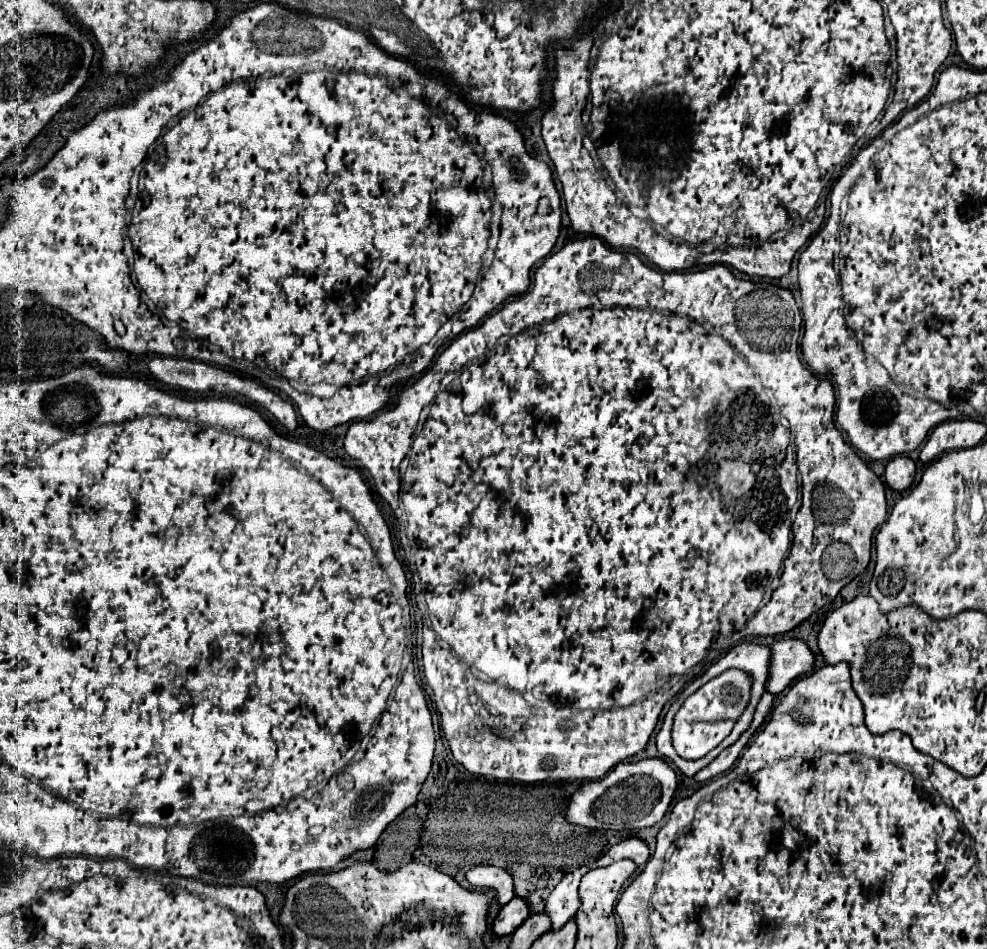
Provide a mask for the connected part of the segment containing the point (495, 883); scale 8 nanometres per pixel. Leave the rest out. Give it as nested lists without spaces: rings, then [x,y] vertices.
[[[474,866],[466,872],[466,880],[476,888],[492,888],[500,904],[506,904],[514,898],[514,880],[512,874],[498,866]]]

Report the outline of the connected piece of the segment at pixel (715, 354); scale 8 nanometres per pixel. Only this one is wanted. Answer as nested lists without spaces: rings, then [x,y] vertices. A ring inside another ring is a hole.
[[[588,236],[588,238],[584,238],[584,240],[574,240],[574,242],[568,242],[568,244],[566,244],[566,246],[564,246],[564,248],[562,248],[562,250],[560,250],[560,252],[556,252],[556,254],[552,254],[552,256],[550,256],[550,258],[546,258],[546,260],[544,260],[544,264],[542,264],[542,266],[540,266],[540,268],[538,268],[538,270],[536,270],[536,272],[534,272],[534,286],[532,286],[532,290],[526,290],[526,292],[524,292],[524,294],[520,294],[520,296],[516,296],[516,298],[512,298],[512,300],[510,300],[510,302],[506,302],[506,304],[504,304],[504,306],[502,306],[502,308],[500,308],[500,310],[498,310],[498,312],[496,312],[496,314],[492,314],[492,316],[488,316],[488,318],[486,318],[486,320],[484,320],[484,322],[482,322],[482,324],[480,324],[480,326],[476,326],[476,328],[472,328],[472,330],[468,330],[468,332],[464,332],[464,334],[460,334],[460,338],[456,338],[456,340],[454,340],[454,342],[452,342],[452,344],[450,344],[450,346],[448,346],[448,348],[446,348],[446,350],[444,350],[444,352],[442,352],[442,354],[440,354],[440,356],[438,356],[438,358],[436,358],[436,360],[434,360],[434,364],[432,364],[432,366],[430,366],[430,370],[428,370],[428,372],[424,372],[424,374],[422,374],[422,376],[420,376],[420,378],[416,378],[416,380],[414,380],[414,382],[412,382],[412,384],[406,384],[406,386],[402,386],[402,388],[400,388],[400,390],[398,390],[398,394],[396,394],[396,404],[394,404],[394,406],[390,406],[390,408],[386,408],[386,412],[378,412],[378,414],[376,414],[376,418],[372,418],[372,420],[360,420],[360,422],[354,422],[354,424],[350,424],[350,428],[348,428],[348,432],[346,432],[346,438],[344,438],[344,450],[346,450],[346,452],[348,452],[348,454],[350,454],[350,456],[352,456],[352,458],[358,458],[358,460],[360,460],[360,462],[362,462],[362,466],[364,466],[364,468],[368,468],[368,472],[370,472],[370,474],[372,474],[372,478],[374,478],[374,484],[376,484],[376,490],[378,490],[378,494],[380,494],[380,496],[382,496],[382,498],[384,498],[384,500],[386,500],[386,502],[388,502],[388,504],[390,504],[390,507],[391,507],[391,508],[392,508],[392,510],[393,510],[393,512],[394,512],[394,513],[395,513],[395,516],[396,516],[396,518],[397,518],[397,519],[398,519],[398,522],[399,522],[399,529],[400,529],[400,532],[399,532],[399,533],[400,533],[400,534],[399,534],[399,538],[398,538],[398,539],[399,539],[399,543],[400,543],[400,544],[401,544],[401,546],[402,546],[402,547],[403,547],[403,548],[404,548],[404,551],[406,551],[406,553],[409,553],[409,554],[410,554],[410,555],[412,555],[412,556],[413,556],[413,554],[415,554],[415,553],[414,553],[414,552],[413,552],[413,550],[414,550],[414,549],[413,549],[413,538],[414,538],[414,540],[416,540],[416,544],[418,544],[418,550],[416,550],[416,568],[418,568],[418,574],[420,574],[420,580],[422,580],[422,586],[424,586],[424,596],[425,596],[425,599],[426,599],[426,604],[427,604],[427,607],[428,607],[428,612],[430,612],[430,621],[427,621],[427,622],[428,622],[428,623],[427,623],[427,624],[428,624],[428,625],[427,625],[427,626],[426,626],[426,623],[425,623],[425,625],[424,625],[424,626],[423,626],[423,628],[422,628],[422,631],[423,631],[423,642],[422,642],[422,666],[424,666],[424,676],[426,676],[426,682],[428,682],[428,684],[430,684],[430,686],[432,686],[432,690],[434,690],[434,696],[436,696],[436,706],[438,706],[438,712],[440,712],[440,724],[442,724],[442,730],[444,730],[444,736],[446,736],[446,740],[448,740],[448,742],[450,742],[450,750],[452,750],[452,754],[454,754],[454,758],[456,758],[456,760],[458,760],[458,762],[460,762],[460,764],[462,764],[462,766],[464,766],[464,768],[466,768],[466,770],[468,770],[468,772],[472,772],[472,774],[480,774],[480,776],[486,776],[486,778],[496,778],[496,780],[518,780],[518,782],[524,782],[524,784],[538,784],[538,783],[561,783],[561,782],[564,782],[564,783],[565,783],[565,782],[577,782],[577,783],[581,783],[581,782],[587,782],[587,781],[590,781],[590,780],[598,780],[598,778],[602,778],[602,776],[604,776],[604,774],[606,774],[606,772],[610,772],[610,770],[612,770],[612,768],[614,768],[614,766],[616,766],[616,764],[618,764],[618,762],[622,762],[622,760],[626,760],[626,758],[628,758],[628,756],[634,756],[634,754],[636,754],[636,752],[640,752],[640,750],[642,750],[642,748],[644,748],[644,746],[646,746],[646,744],[648,744],[648,740],[650,740],[650,736],[652,736],[652,732],[654,732],[654,728],[656,728],[656,722],[658,722],[658,716],[660,716],[660,712],[662,712],[662,708],[664,708],[664,704],[666,704],[666,702],[670,702],[670,700],[672,700],[672,698],[674,698],[674,696],[676,696],[676,694],[678,694],[678,692],[680,692],[680,690],[682,690],[682,688],[684,688],[684,686],[686,686],[686,684],[688,684],[688,682],[690,682],[690,680],[692,680],[692,678],[694,678],[694,676],[696,676],[696,672],[694,672],[694,668],[692,668],[692,666],[696,666],[696,664],[700,664],[700,662],[702,662],[702,660],[704,660],[704,658],[706,658],[706,656],[708,656],[708,654],[710,654],[710,652],[712,652],[712,644],[714,644],[714,638],[716,638],[716,636],[718,636],[718,632],[720,632],[720,640],[724,640],[724,638],[732,638],[732,637],[733,637],[733,638],[732,638],[732,639],[726,639],[726,640],[728,640],[728,641],[727,641],[727,644],[729,644],[729,645],[723,645],[723,646],[725,646],[725,647],[724,647],[724,648],[723,648],[723,646],[722,646],[722,647],[720,647],[720,644],[719,644],[719,645],[717,645],[717,646],[718,646],[718,648],[719,648],[719,654],[721,654],[721,653],[722,653],[722,652],[724,652],[724,651],[727,651],[727,650],[724,650],[724,649],[730,649],[730,648],[731,648],[731,647],[733,647],[733,646],[735,646],[735,645],[737,645],[737,644],[739,644],[739,643],[740,643],[740,642],[742,642],[742,641],[744,641],[744,640],[745,640],[745,639],[747,639],[747,638],[748,638],[748,636],[774,636],[774,634],[784,634],[784,632],[788,632],[788,630],[792,630],[792,628],[796,628],[796,626],[798,626],[798,624],[800,624],[800,622],[802,622],[802,620],[806,620],[806,618],[810,618],[810,616],[812,616],[812,614],[814,614],[814,612],[818,612],[818,610],[820,610],[820,608],[822,608],[822,606],[826,606],[826,604],[830,604],[830,602],[832,602],[832,600],[834,600],[834,598],[836,598],[836,596],[838,596],[838,592],[840,592],[840,590],[842,590],[842,588],[844,588],[844,586],[846,586],[846,584],[848,584],[848,582],[852,582],[852,580],[854,580],[854,578],[856,578],[856,576],[858,576],[858,574],[862,574],[862,572],[864,572],[864,570],[866,570],[866,566],[868,566],[868,562],[870,562],[870,546],[872,546],[872,534],[874,534],[874,528],[876,528],[876,526],[880,526],[880,524],[882,524],[882,522],[885,522],[885,520],[886,520],[886,514],[888,514],[888,506],[887,506],[887,501],[886,501],[886,485],[885,485],[885,484],[884,484],[884,483],[883,483],[883,482],[882,482],[882,480],[880,480],[880,478],[878,478],[878,476],[876,476],[876,474],[874,474],[874,472],[872,472],[872,470],[870,470],[870,468],[868,468],[868,466],[866,466],[866,462],[864,462],[864,460],[862,460],[862,458],[860,458],[860,456],[858,456],[858,454],[856,454],[856,450],[854,450],[854,448],[852,448],[852,446],[850,446],[850,444],[848,444],[848,442],[844,442],[844,438],[842,438],[842,434],[840,434],[840,432],[838,432],[838,428],[836,428],[836,426],[834,426],[834,406],[836,406],[836,400],[834,400],[834,398],[832,398],[832,396],[834,396],[834,386],[832,386],[832,382],[830,382],[830,380],[826,380],[826,378],[814,378],[814,376],[812,376],[812,372],[810,372],[810,370],[808,370],[808,368],[806,368],[806,366],[804,366],[804,362],[802,362],[802,358],[800,358],[800,352],[798,352],[798,344],[796,344],[796,348],[792,348],[792,340],[796,340],[796,338],[798,338],[798,336],[800,336],[800,328],[802,328],[802,314],[800,314],[800,308],[798,308],[798,304],[796,304],[796,300],[794,300],[794,296],[792,296],[792,292],[790,292],[790,290],[788,290],[788,288],[782,288],[782,286],[776,286],[776,284],[770,284],[770,282],[752,282],[752,280],[744,280],[744,278],[738,278],[738,276],[734,276],[734,274],[732,274],[732,270],[730,270],[730,268],[728,268],[728,266],[720,266],[720,264],[716,264],[716,266],[708,266],[708,268],[706,268],[706,270],[698,270],[698,272],[660,272],[660,274],[658,274],[658,270],[656,270],[656,268],[650,268],[650,266],[646,266],[646,264],[644,264],[644,262],[642,262],[642,260],[640,260],[640,258],[638,258],[638,256],[636,256],[636,254],[630,254],[630,252],[622,252],[622,250],[614,250],[614,248],[608,248],[608,246],[606,246],[606,244],[604,244],[604,242],[602,242],[602,240],[600,240],[600,238],[596,238],[596,236]],[[500,336],[512,336],[512,338],[508,338],[508,340],[504,340],[504,344],[496,344],[496,342],[498,342],[498,338],[500,338]],[[446,378],[448,378],[448,380],[450,380],[450,384],[448,384],[448,386],[444,386],[444,388],[442,388],[442,390],[440,390],[440,388],[438,388],[438,386],[440,386],[440,380],[446,380]],[[780,566],[783,566],[783,567],[782,567],[782,569],[783,569],[783,570],[784,570],[784,572],[782,572],[782,573],[781,573],[781,574],[780,574],[780,578],[779,578],[779,580],[780,580],[780,586],[778,586],[778,588],[776,588],[776,590],[773,590],[773,591],[774,591],[774,592],[773,592],[773,591],[771,591],[771,590],[768,590],[768,586],[770,586],[770,584],[772,584],[772,580],[774,580],[774,578],[776,578],[776,574],[778,574],[778,570],[780,570]],[[472,668],[476,668],[476,670],[480,670],[480,672],[484,672],[484,674],[486,674],[486,676],[488,676],[488,678],[489,678],[489,681],[488,681],[488,680],[487,680],[487,682],[486,682],[486,678],[484,678],[484,676],[478,676],[478,674],[476,674],[476,672],[472,672]],[[451,692],[452,692],[452,694],[454,694],[454,696],[456,696],[456,698],[455,698],[455,699],[457,699],[457,700],[458,700],[458,702],[456,702],[456,703],[452,703],[452,699],[451,699],[451,703],[450,703],[450,704],[453,704],[453,705],[454,705],[454,704],[456,704],[456,706],[455,706],[455,705],[454,705],[454,706],[451,706],[451,708],[454,708],[454,710],[452,710],[452,712],[450,712],[450,710],[449,710],[449,696],[450,696],[450,693],[451,693]],[[528,692],[530,692],[530,694],[532,694],[532,696],[534,696],[534,698],[538,698],[538,700],[550,700],[550,702],[554,702],[554,704],[548,704],[548,702],[546,702],[546,704],[532,704],[532,696],[528,696]],[[486,728],[492,728],[492,732],[496,732],[496,736],[492,736],[492,734],[484,734],[484,730],[486,730]]]

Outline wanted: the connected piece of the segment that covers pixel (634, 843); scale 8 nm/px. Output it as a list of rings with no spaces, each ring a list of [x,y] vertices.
[[[630,836],[630,838],[622,840],[622,842],[618,842],[616,846],[612,846],[604,856],[600,856],[594,862],[594,866],[610,866],[610,864],[614,864],[616,860],[622,860],[622,858],[630,858],[638,866],[642,866],[642,864],[646,864],[648,854],[650,852],[648,852],[646,842],[640,840],[640,838],[636,838],[636,836]]]

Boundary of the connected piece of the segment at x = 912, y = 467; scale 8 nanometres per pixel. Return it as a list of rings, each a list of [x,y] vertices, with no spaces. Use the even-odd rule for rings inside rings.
[[[896,456],[886,464],[886,484],[894,490],[906,490],[916,474],[916,464],[908,456]]]

